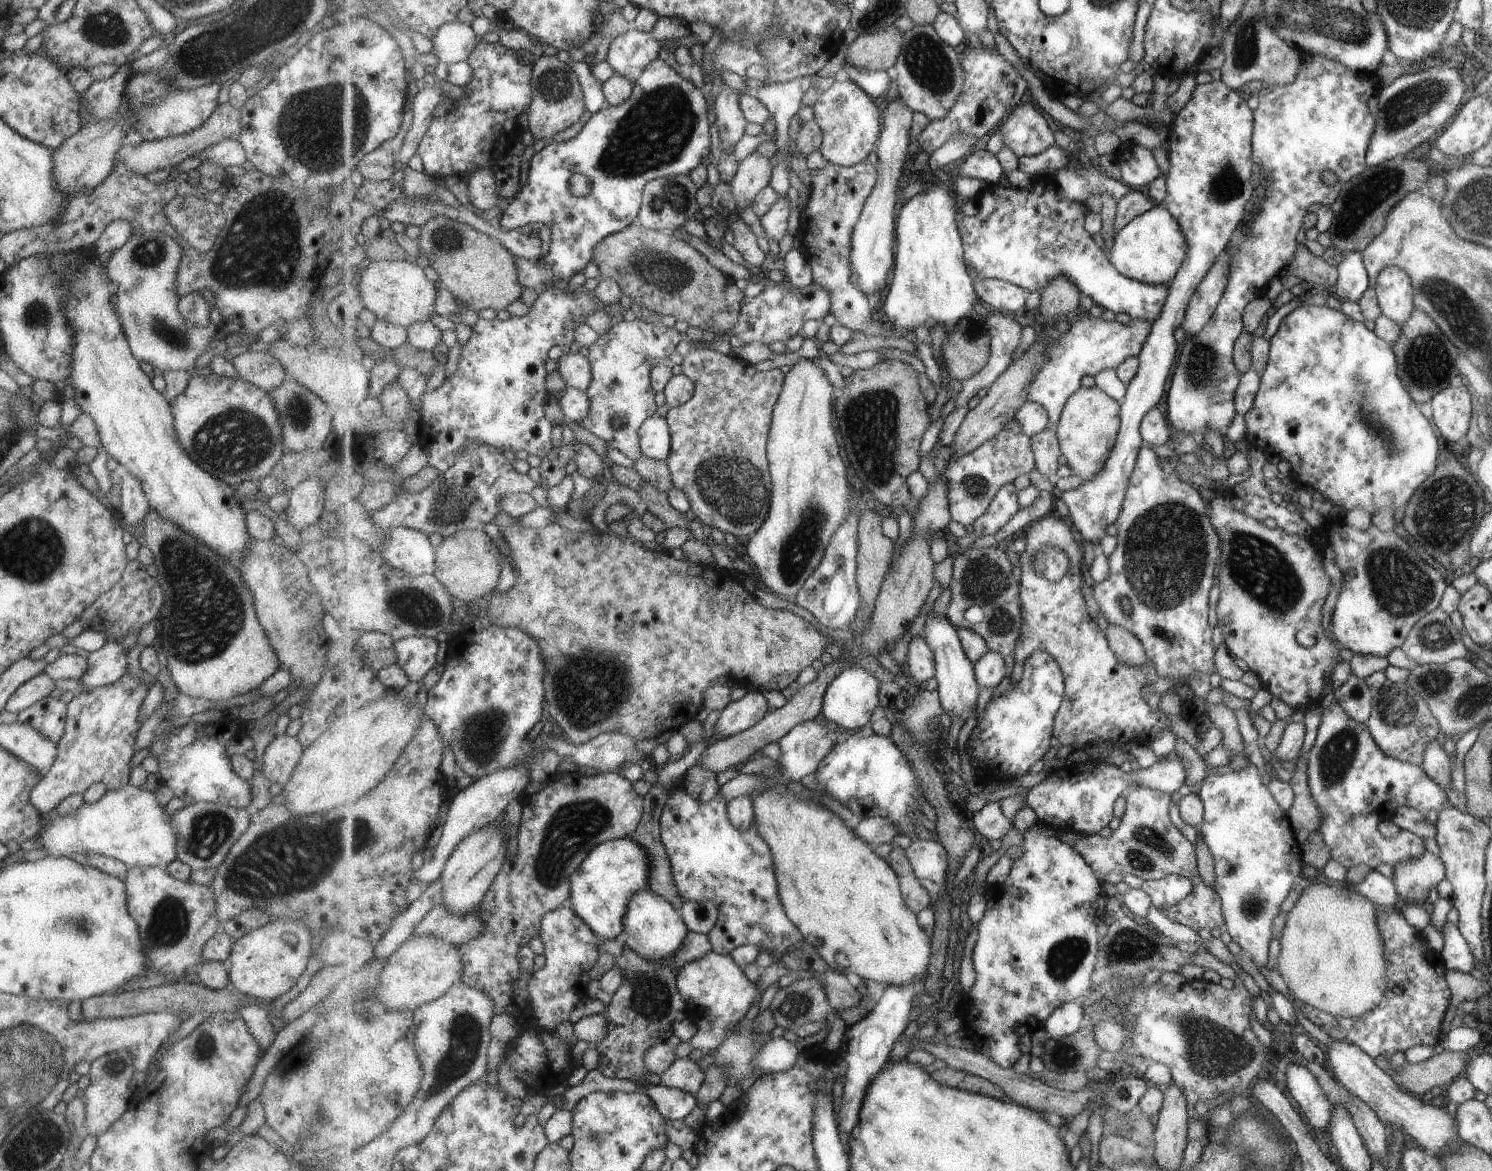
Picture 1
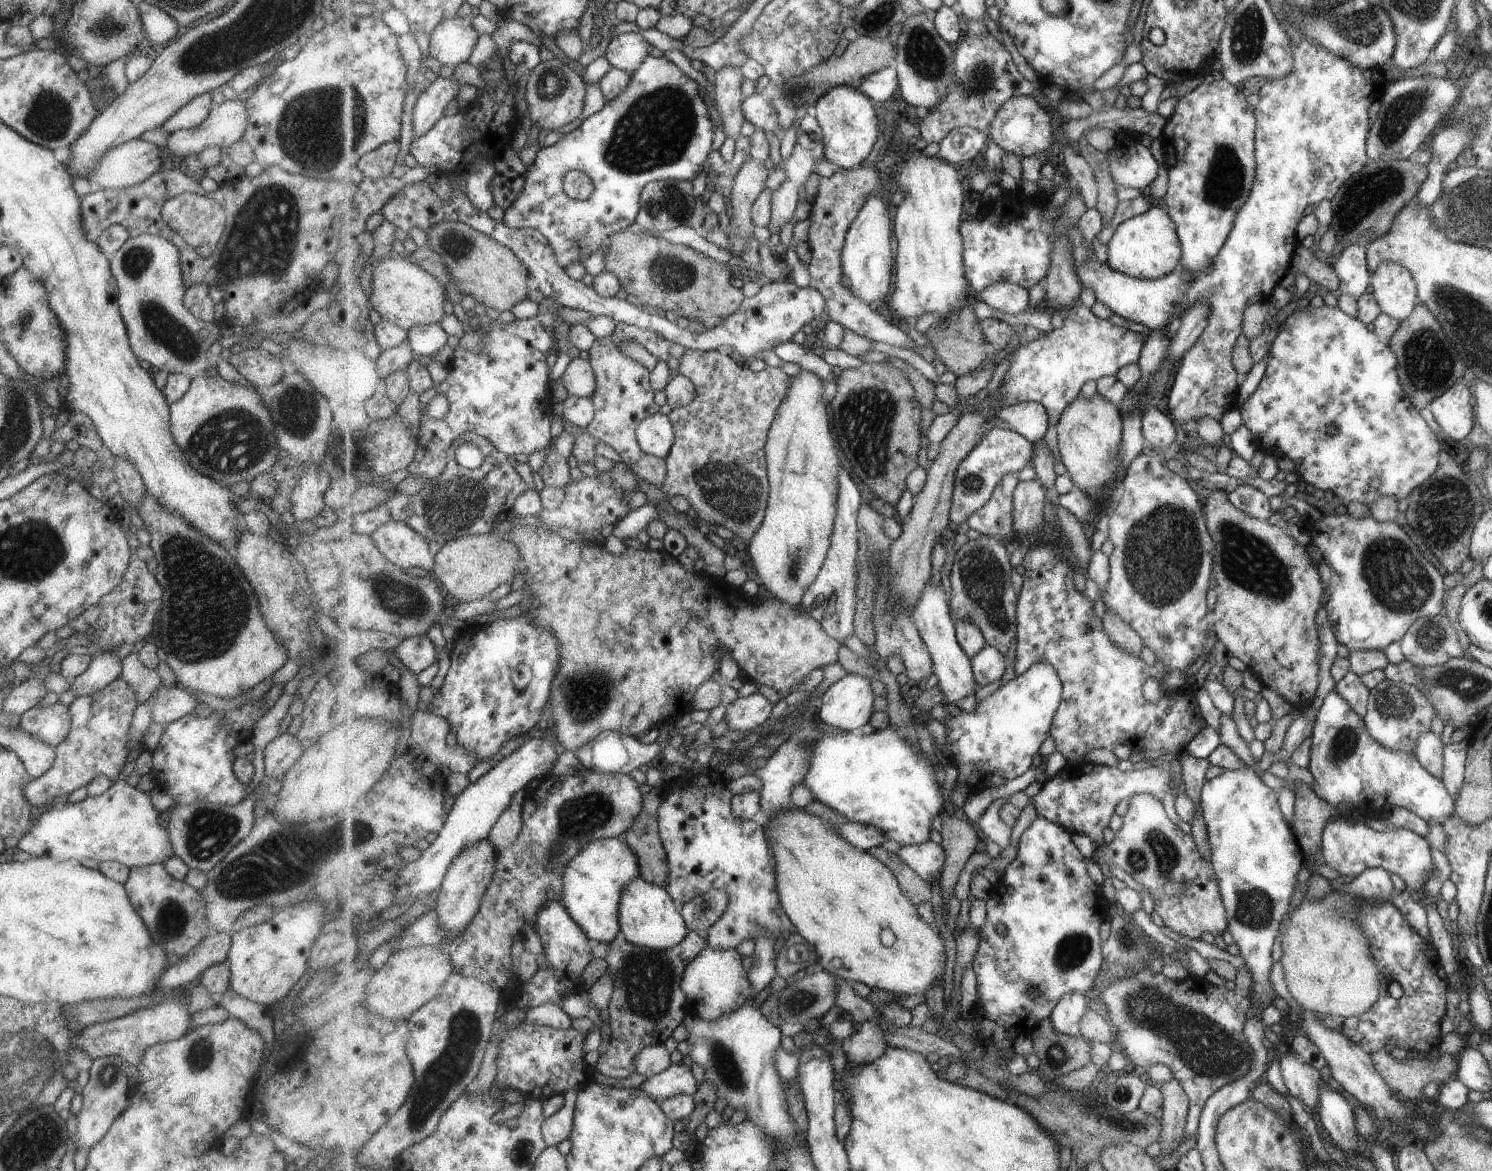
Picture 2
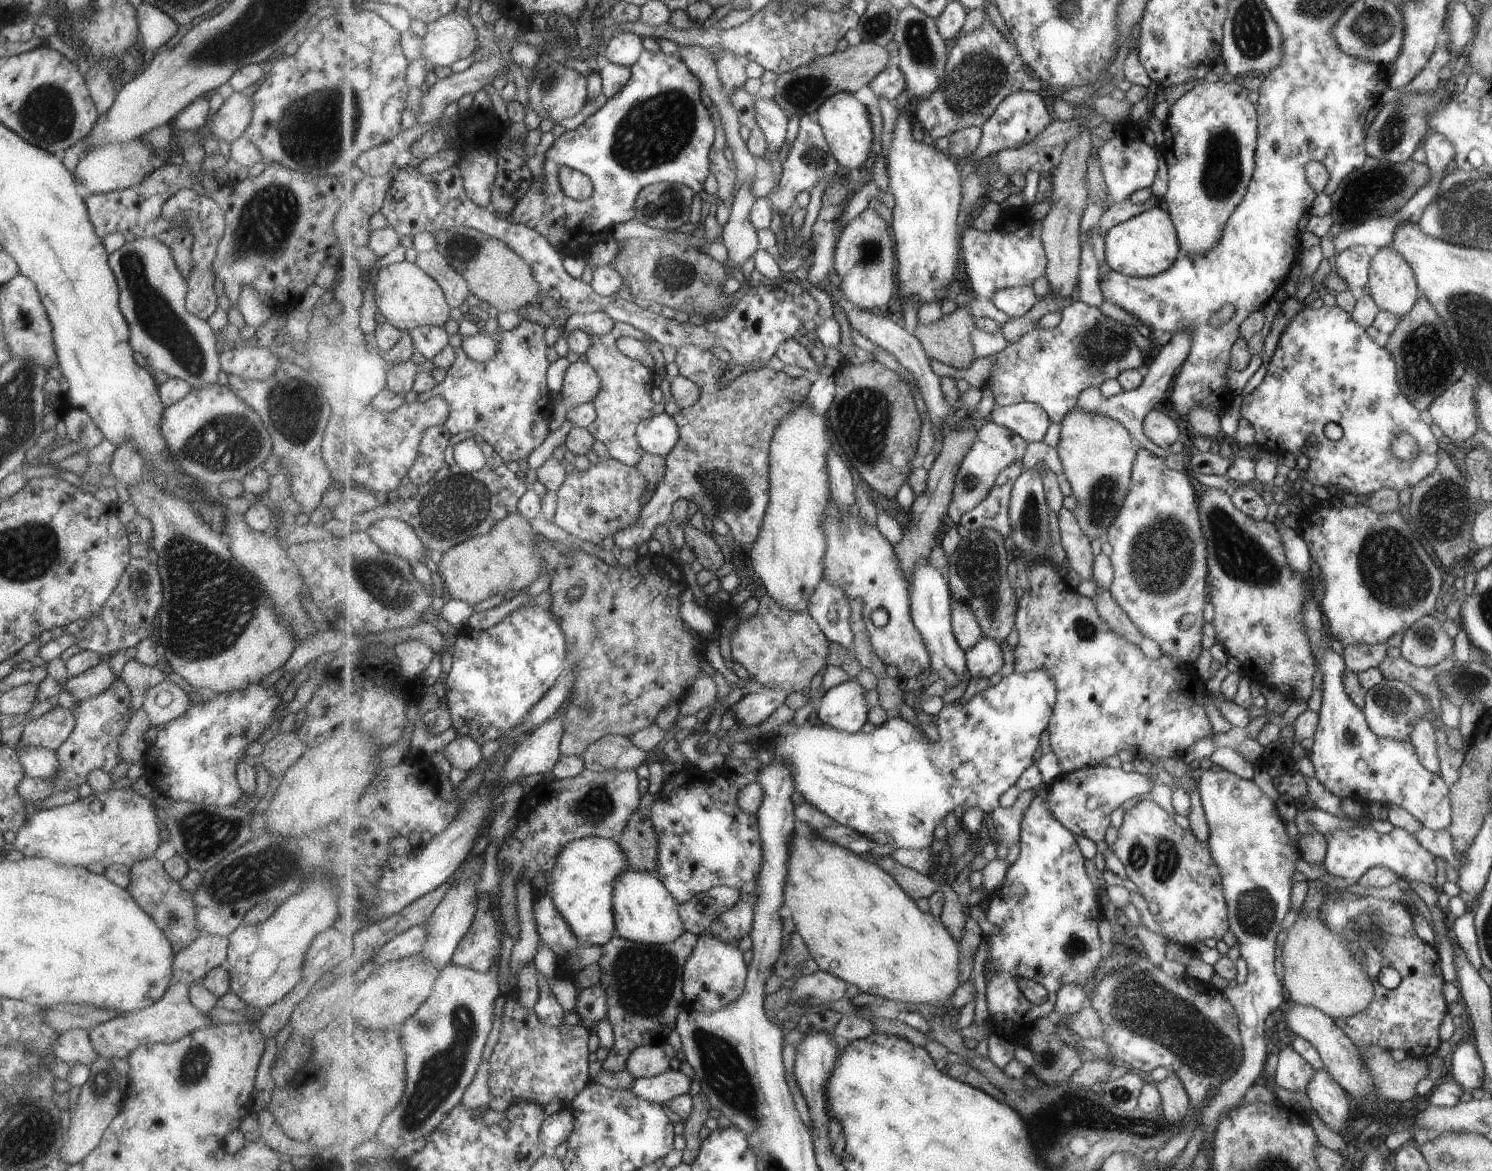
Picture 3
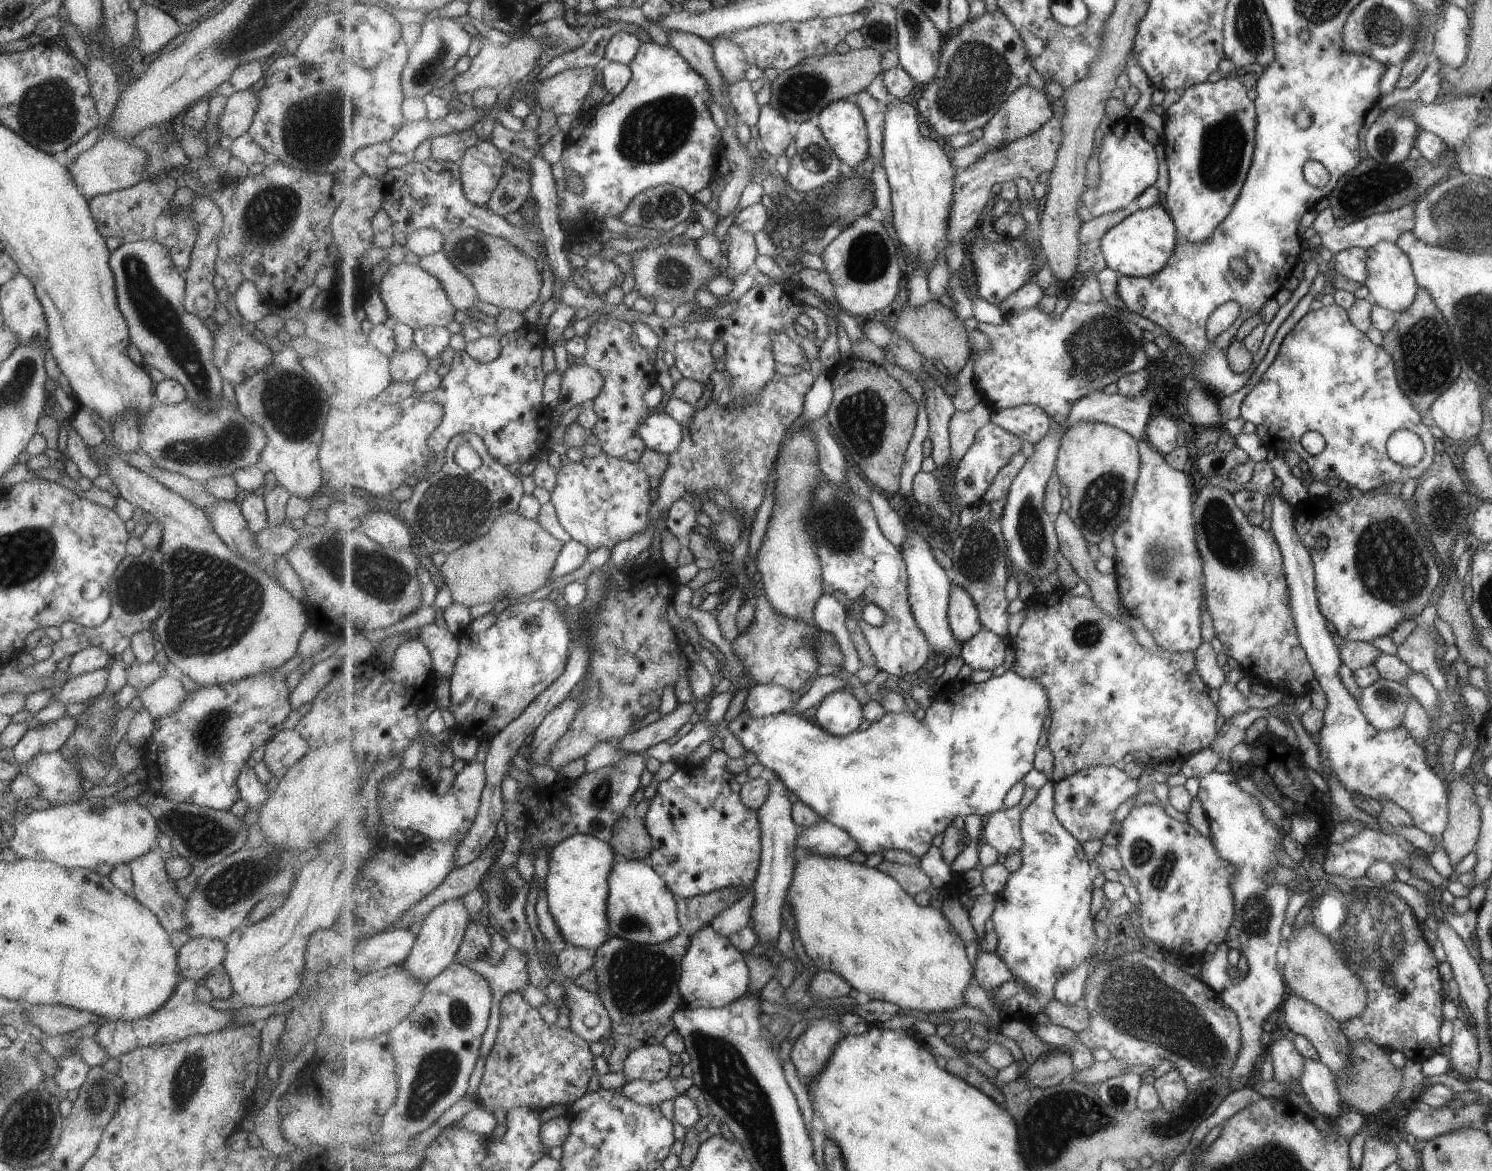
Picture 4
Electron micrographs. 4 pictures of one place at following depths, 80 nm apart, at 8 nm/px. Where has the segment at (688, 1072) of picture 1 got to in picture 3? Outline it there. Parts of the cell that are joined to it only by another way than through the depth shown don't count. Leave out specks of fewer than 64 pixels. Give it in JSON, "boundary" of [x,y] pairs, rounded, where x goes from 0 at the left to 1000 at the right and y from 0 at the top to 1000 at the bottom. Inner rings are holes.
{"boundary":[[[448,912],[440,919],[426,921],[422,930],[429,937],[446,944],[455,935],[462,934],[464,929],[463,922],[456,913]]]}

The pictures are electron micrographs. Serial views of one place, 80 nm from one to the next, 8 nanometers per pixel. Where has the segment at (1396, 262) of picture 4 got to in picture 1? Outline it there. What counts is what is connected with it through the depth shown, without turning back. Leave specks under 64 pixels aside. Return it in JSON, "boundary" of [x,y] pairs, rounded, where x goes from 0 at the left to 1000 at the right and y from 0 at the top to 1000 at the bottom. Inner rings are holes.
{"boundary":[[[930,228],[924,231],[921,249],[926,269],[938,277],[945,272],[948,247],[945,236],[940,230]]]}

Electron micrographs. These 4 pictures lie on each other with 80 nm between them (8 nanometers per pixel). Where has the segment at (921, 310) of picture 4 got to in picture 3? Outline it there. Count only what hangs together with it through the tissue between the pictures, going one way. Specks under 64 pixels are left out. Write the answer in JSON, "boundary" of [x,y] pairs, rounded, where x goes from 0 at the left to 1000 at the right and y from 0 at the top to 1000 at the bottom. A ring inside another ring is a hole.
{"boundary":[[[647,260],[631,270],[627,276],[615,277],[613,285],[619,293],[623,305],[639,314],[648,315],[654,307],[651,291],[654,273]]]}

